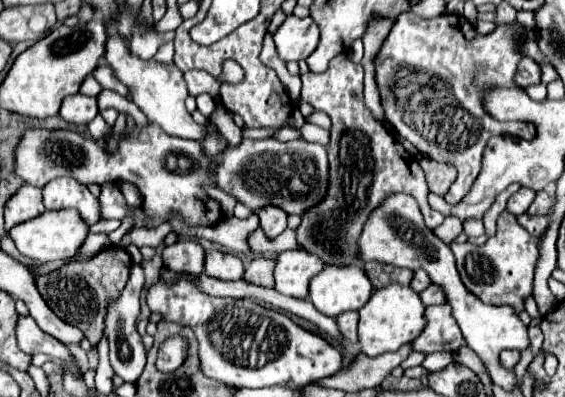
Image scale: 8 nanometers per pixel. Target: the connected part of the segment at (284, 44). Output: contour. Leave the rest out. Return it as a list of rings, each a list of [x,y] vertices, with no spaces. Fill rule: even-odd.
[[[287,16],[285,22],[277,28],[273,34],[277,54],[283,62],[289,60],[305,60],[317,46],[319,42],[319,28],[313,22],[311,16],[307,18],[297,18],[297,16]]]

